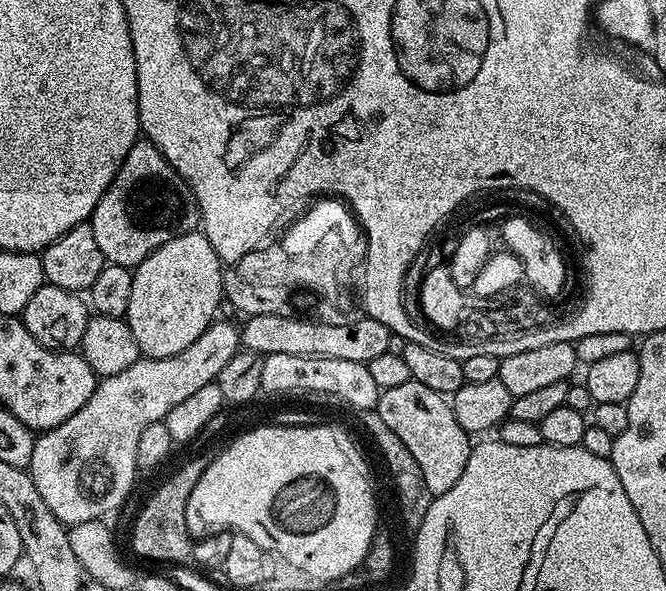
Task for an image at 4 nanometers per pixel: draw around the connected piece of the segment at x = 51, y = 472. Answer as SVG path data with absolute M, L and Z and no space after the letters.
M220 318L213 322L202 334L198 334L198 338L194 342L190 342L190 346L186 346L186 350L182 350L182 354L174 354L170 358L158 358L157 360L141 358L134 362L134 366L130 366L130 370L122 370L122 374L103 377L97 383L90 402L86 402L86 406L82 406L82 410L78 410L70 418L66 418L66 422L62 422L48 432L41 432L36 436L30 471L34 478L34 486L38 486L38 494L42 494L42 499L46 501L46 506L50 506L50 510L54 510L56 517L65 526L75 526L82 522L90 522L91 520L107 517L107 512L114 511L132 492L132 483L135 482L136 475L138 475L136 455L138 454L138 437L141 436L142 430L146 430L146 426L151 424L161 423L164 416L170 414L170 410L174 410L174 406L178 406L178 402L190 398L190 394L195 394L196 391L202 390L202 386L213 383L216 375L222 370L222 366L226 366L226 362L230 362L230 358L234 358L234 354L241 351L241 348L240 328L237 325L232 325L230 321Z

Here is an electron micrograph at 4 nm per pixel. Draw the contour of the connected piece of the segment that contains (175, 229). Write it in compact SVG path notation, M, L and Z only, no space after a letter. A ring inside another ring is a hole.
M141 138L134 146L130 146L130 154L126 154L106 194L102 194L98 206L92 212L90 223L94 230L94 239L98 241L98 250L102 250L105 261L135 269L151 252L158 250L158 246L170 242L170 238L197 231L200 228L200 207L190 186L181 178L178 170L174 170L174 166L166 162L155 144L151 144L147 138Z

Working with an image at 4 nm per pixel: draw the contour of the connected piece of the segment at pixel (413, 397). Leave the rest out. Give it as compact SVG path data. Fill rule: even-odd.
M407 380L402 382L402 386L383 389L374 410L382 422L386 422L386 426L390 426L398 438L402 438L402 446L406 446L414 462L418 462L422 482L426 482L433 497L446 494L446 490L450 490L450 486L462 478L462 470L466 470L473 445L468 444L469 433L458 426L451 403L439 392L430 390L430 386L422 386L422 382L417 380Z

